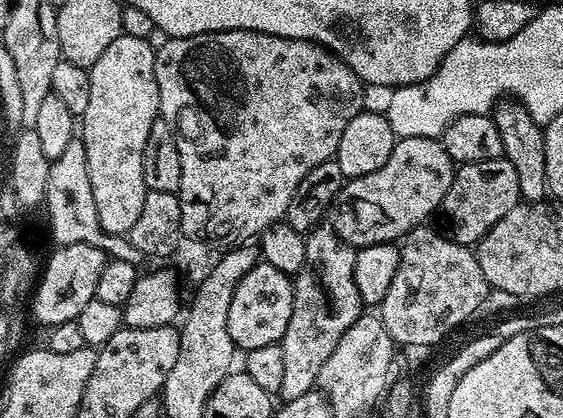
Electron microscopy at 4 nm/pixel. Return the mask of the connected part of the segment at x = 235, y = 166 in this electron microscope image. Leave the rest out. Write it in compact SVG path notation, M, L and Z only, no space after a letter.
M219 30L213 34L199 34L189 38L165 37L161 46L155 47L154 80L158 80L158 96L160 97L159 117L165 118L176 133L178 156L182 156L182 184L180 185L180 207L182 220L180 233L185 238L199 238L211 244L221 244L228 248L237 244L248 244L259 239L264 231L269 230L275 222L281 221L290 208L290 200L294 200L294 192L306 172L310 168L318 168L318 164L335 159L338 140L342 140L342 131L346 124L358 116L363 106L365 83L337 54L331 54L317 42L306 40L290 40L282 36L270 36L257 30Z

